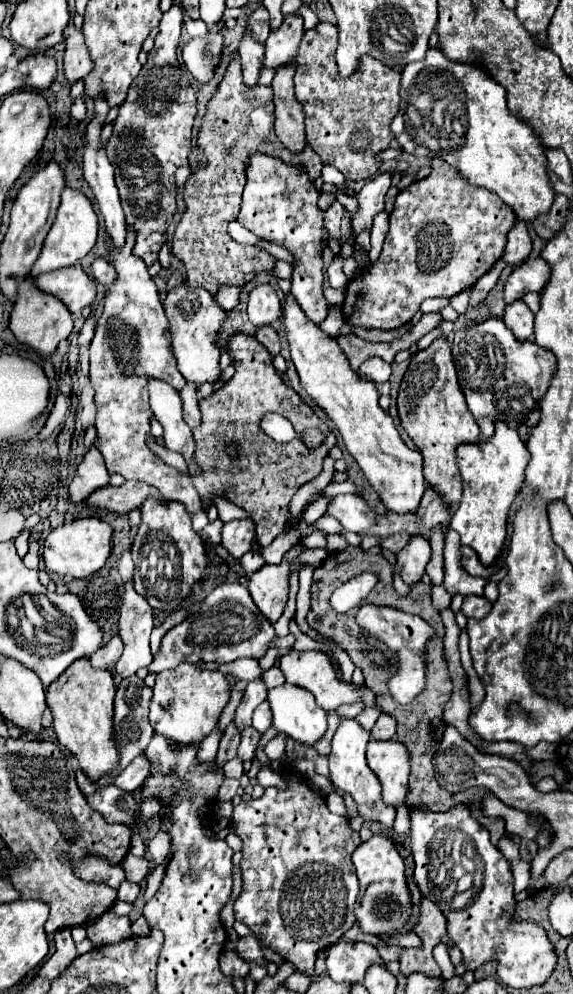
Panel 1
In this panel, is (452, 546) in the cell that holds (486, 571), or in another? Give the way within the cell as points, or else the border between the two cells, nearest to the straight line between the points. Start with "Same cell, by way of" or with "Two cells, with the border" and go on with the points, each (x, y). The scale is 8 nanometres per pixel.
Two cells, with the border (460, 545), (460, 565), (461, 568), (464, 570), (464, 573), (467, 573), (468, 575), (474, 577), (488, 579)

